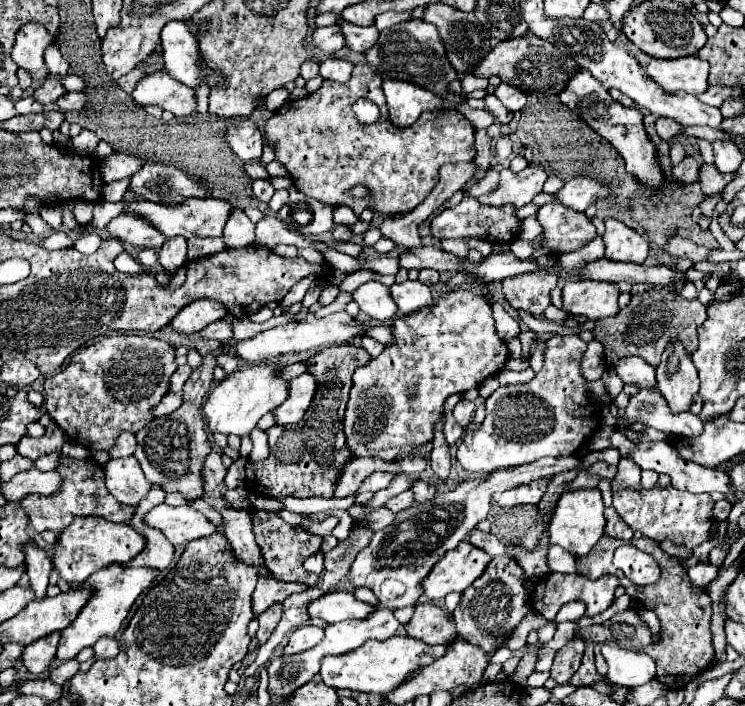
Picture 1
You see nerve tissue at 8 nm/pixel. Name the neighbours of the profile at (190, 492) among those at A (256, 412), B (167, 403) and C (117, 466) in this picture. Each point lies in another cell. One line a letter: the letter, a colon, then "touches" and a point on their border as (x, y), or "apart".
A: touches (202, 412)
B: touches (174, 410)
C: touches (141, 469)

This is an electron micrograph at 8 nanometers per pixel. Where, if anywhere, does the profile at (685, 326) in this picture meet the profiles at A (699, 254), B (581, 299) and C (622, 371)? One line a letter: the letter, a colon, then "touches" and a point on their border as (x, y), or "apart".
A: apart
B: touches (609, 317)
C: touches (635, 356)

